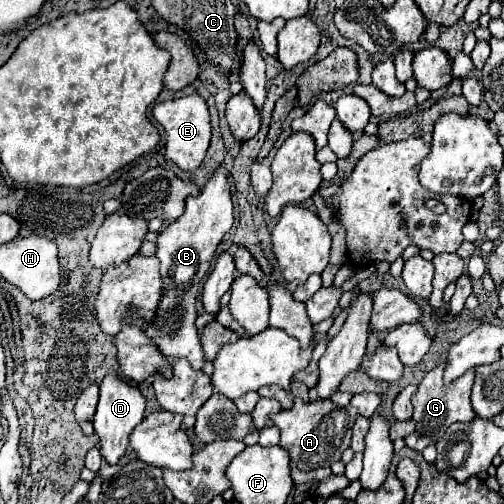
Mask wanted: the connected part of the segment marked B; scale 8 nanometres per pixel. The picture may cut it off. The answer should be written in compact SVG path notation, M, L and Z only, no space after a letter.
M224 170L214 172L210 182L202 188L198 196L186 198L184 214L170 222L164 230L160 230L156 238L156 258L160 260L160 276L162 276L162 292L160 302L156 306L156 316L152 324L146 328L146 336L152 344L168 358L186 358L192 368L200 370L204 364L204 352L200 346L198 330L196 330L196 296L200 292L200 284L210 268L212 256L222 240L222 236L234 224L232 196L230 184Z

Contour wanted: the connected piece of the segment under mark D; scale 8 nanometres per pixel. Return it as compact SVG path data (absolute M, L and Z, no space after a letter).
M114 374L104 378L104 384L100 386L98 410L94 416L94 432L100 438L100 452L108 464L118 464L126 454L128 434L134 430L134 426L138 426L144 420L144 406L146 406L146 400L138 388L128 386Z

